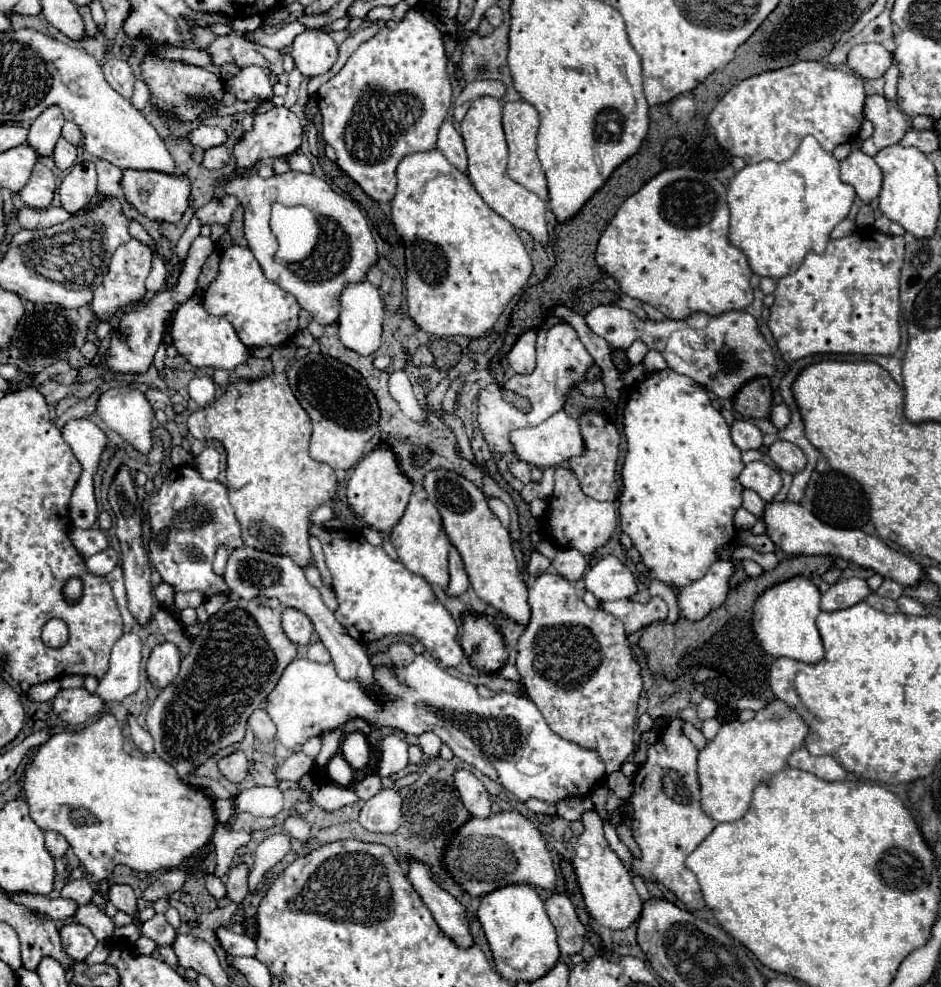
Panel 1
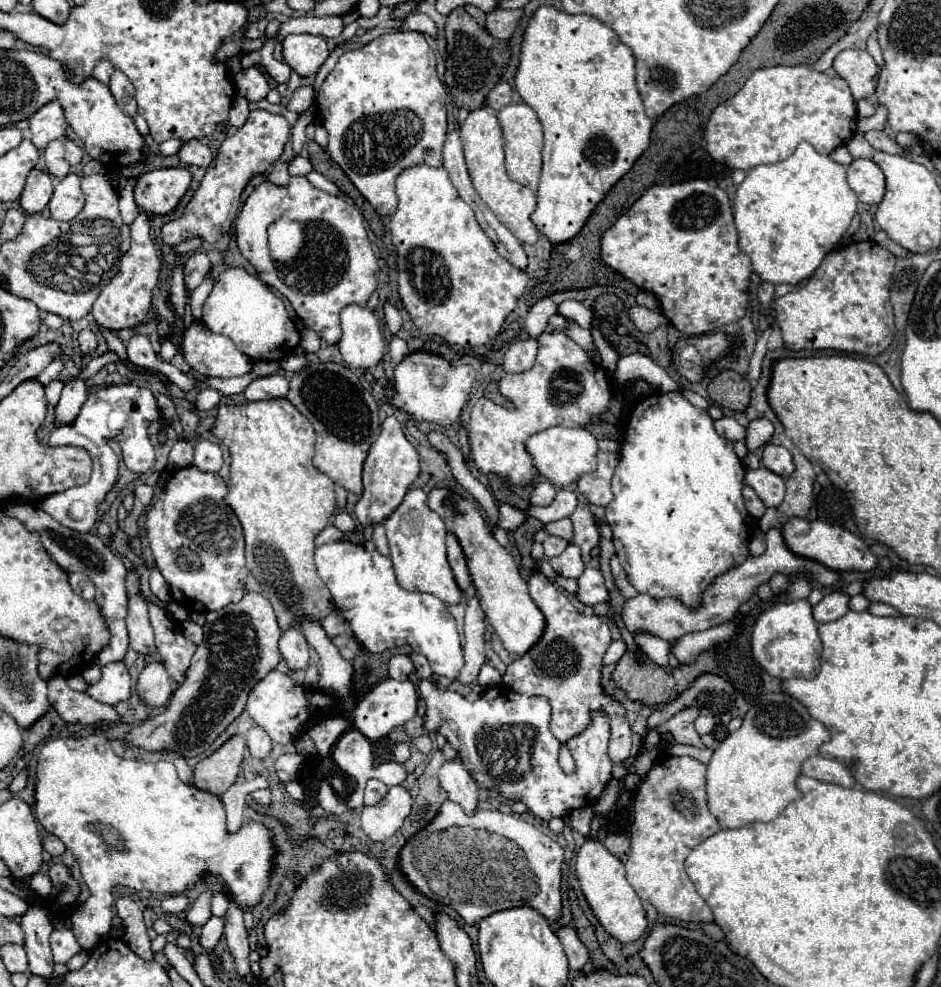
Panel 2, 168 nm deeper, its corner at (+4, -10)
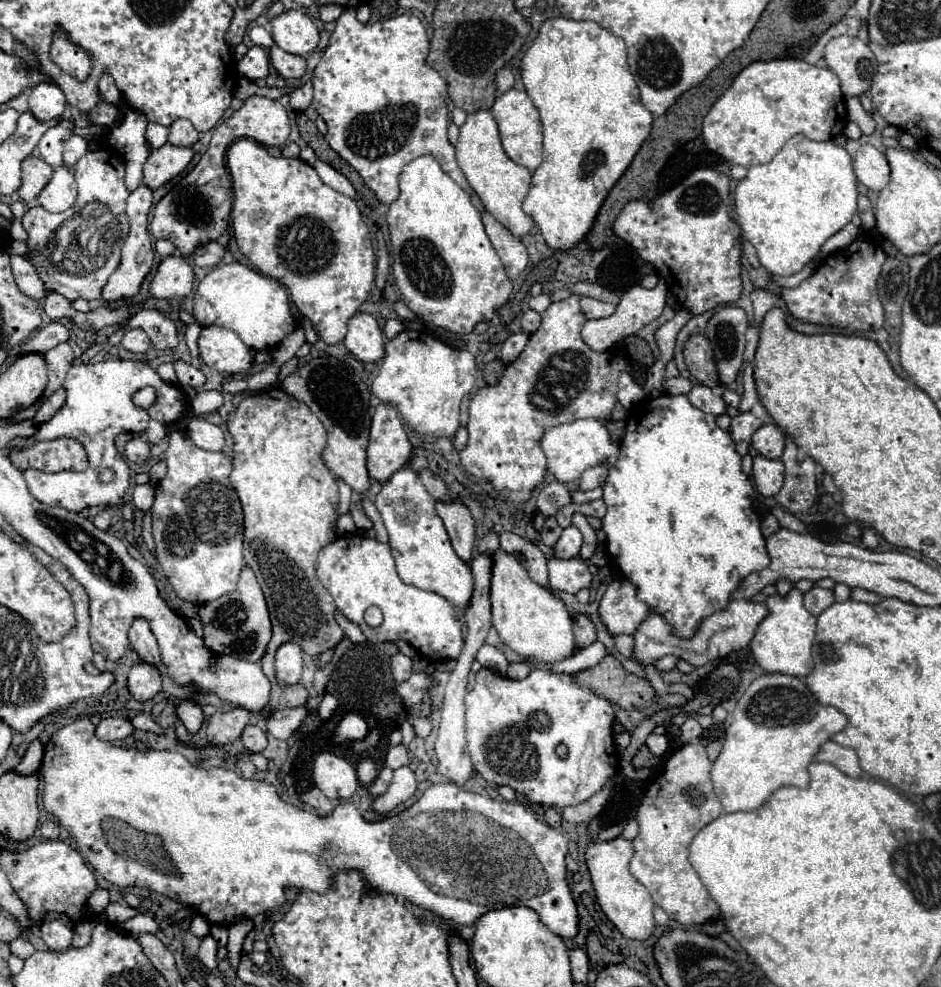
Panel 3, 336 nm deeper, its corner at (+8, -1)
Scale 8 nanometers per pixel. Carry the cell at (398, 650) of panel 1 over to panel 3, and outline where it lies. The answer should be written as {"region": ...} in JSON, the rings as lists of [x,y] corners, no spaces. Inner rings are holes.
{"region":[[[396,653],[392,657],[392,663],[390,663],[390,669],[392,669],[392,675],[396,681],[404,681],[410,677],[412,673],[412,659],[402,655],[402,653]]]}

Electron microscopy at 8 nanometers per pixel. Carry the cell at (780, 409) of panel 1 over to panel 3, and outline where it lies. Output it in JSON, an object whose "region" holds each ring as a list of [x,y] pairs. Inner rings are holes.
{"region":[[[742,413],[738,417],[732,419],[732,425],[730,425],[730,437],[740,443],[740,441],[750,441],[752,435],[756,433],[756,429],[760,429],[764,425],[762,419],[754,417],[752,413]]]}

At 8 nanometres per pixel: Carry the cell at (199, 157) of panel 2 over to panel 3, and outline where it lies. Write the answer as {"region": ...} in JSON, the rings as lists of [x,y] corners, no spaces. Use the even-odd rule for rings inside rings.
{"region":[[[176,119],[170,127],[168,143],[176,147],[192,147],[194,143],[198,143],[198,131],[188,119]]]}

